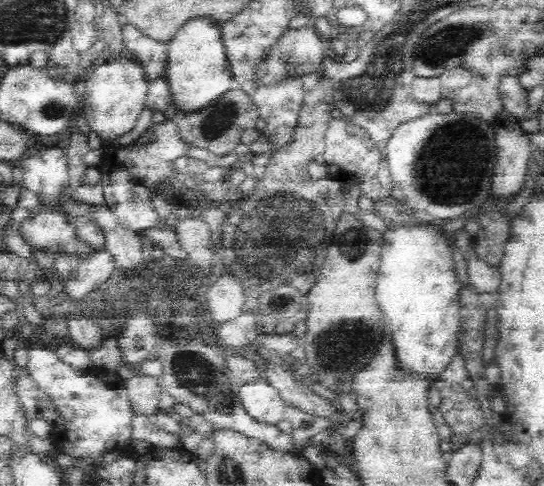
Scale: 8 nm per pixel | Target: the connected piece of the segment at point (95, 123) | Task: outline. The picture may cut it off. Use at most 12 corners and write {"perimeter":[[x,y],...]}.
{"perimeter":[[125,53],[82,80],[81,109],[105,145],[135,128],[149,83]]}

